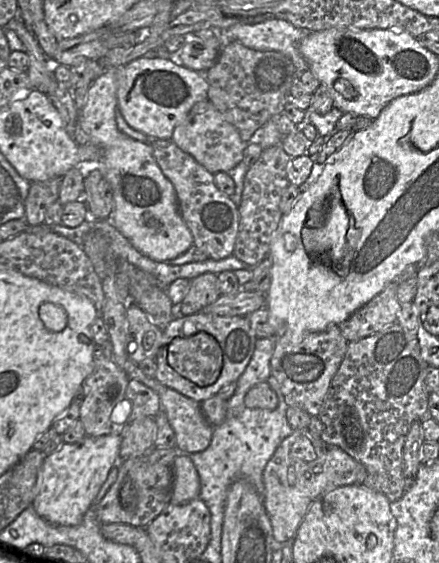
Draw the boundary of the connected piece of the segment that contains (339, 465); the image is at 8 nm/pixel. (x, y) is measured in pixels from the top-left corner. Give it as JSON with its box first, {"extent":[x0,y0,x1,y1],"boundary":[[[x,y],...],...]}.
{"extent":[263,428,365,543],"boundary":[[[308,428],[293,430],[277,447],[263,471],[263,504],[269,516],[275,540],[278,543],[293,541],[311,503],[320,494],[341,485],[362,484],[365,477],[365,467],[338,446],[326,443],[321,436],[312,434]]]}

